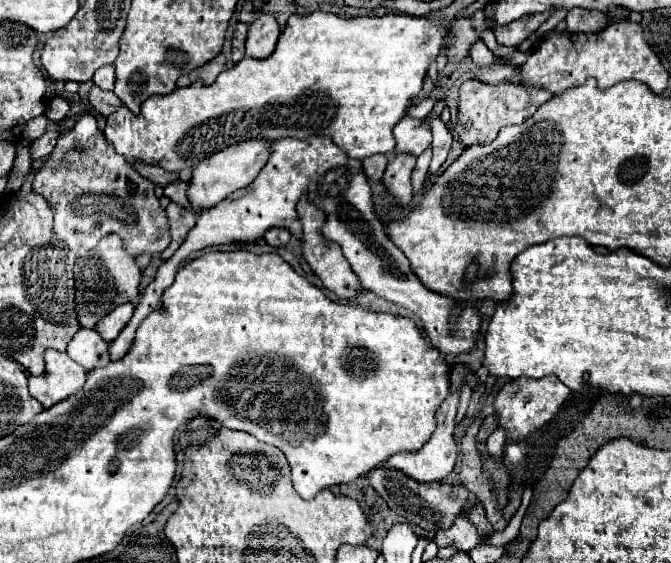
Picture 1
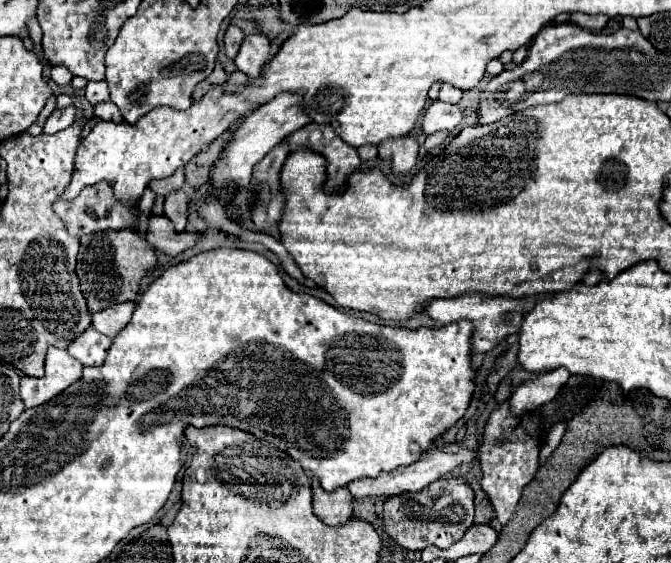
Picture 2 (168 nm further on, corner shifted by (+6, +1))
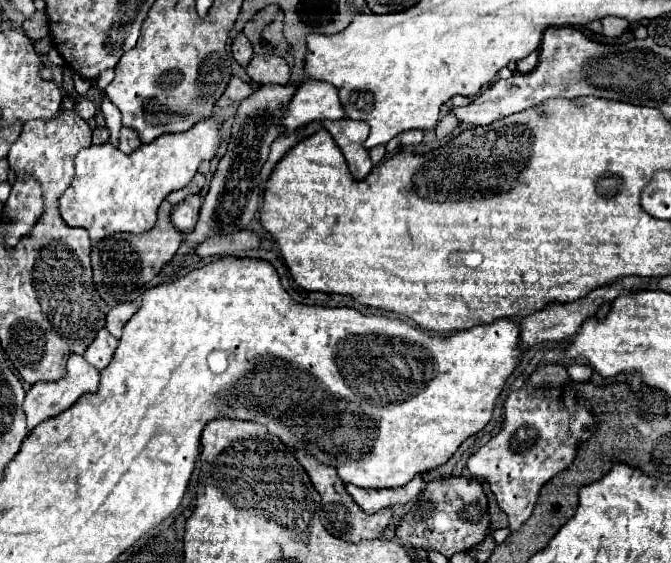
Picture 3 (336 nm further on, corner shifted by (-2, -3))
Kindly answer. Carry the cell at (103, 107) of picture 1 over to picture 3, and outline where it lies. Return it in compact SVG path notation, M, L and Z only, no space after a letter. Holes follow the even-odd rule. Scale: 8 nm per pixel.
M121 128L121 134L119 134L119 150L125 152L125 154L131 154L139 146L141 146L139 136L131 128Z

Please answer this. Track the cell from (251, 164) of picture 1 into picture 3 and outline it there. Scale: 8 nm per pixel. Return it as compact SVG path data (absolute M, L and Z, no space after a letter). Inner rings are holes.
M321 80L303 82L293 100L289 102L289 106L283 110L283 134L289 134L313 120L345 118L345 110L337 96L337 88Z

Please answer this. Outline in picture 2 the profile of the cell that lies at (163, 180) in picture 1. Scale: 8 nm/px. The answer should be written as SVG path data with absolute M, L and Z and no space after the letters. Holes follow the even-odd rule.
M177 170L175 174L171 174L171 176L163 178L163 180L151 180L151 182L149 182L149 188L151 188L155 194L167 196L169 192L181 188L183 182L185 182L185 174L183 174L183 170Z

